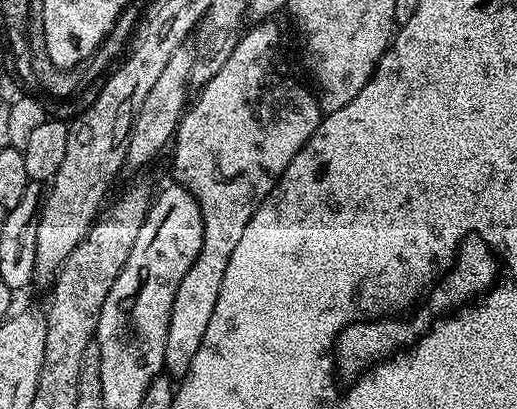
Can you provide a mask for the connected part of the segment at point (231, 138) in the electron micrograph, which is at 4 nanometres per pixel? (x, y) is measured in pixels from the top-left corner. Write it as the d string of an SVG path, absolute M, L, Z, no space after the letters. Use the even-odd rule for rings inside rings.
M272 20L257 21L253 25L256 27L241 37L234 52L230 52L230 60L218 68L218 76L199 87L197 94L200 95L191 99L184 115L180 117L180 127L176 129L174 145L171 147L172 174L176 177L173 179L175 185L194 196L202 212L204 229L198 260L194 260L194 264L190 264L190 272L182 276L182 284L178 284L178 293L174 295L174 308L170 308L170 332L166 332L164 368L176 380L186 377L190 372L190 364L194 364L194 355L202 344L202 336L206 336L214 304L218 304L218 292L222 288L222 276L226 276L226 264L230 264L230 256L238 240L242 240L242 231L246 224L250 224L250 216L254 216L266 196L272 194L276 181L286 172L290 160L294 160L306 140L314 136L322 117L317 95L309 87L308 91L288 71L280 55L280 30L276 24Z

